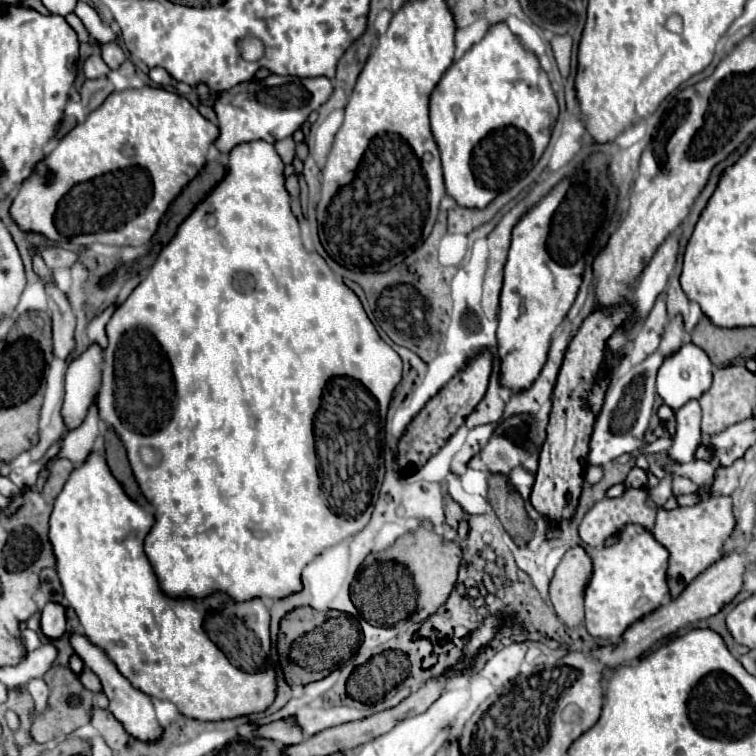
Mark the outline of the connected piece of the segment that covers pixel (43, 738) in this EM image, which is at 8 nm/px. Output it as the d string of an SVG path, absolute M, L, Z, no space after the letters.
M52 666L50 672L46 672L44 676L48 688L50 688L50 698L48 698L48 708L36 718L34 726L32 726L32 736L36 742L48 742L54 738L56 732L74 732L76 728L84 726L90 722L90 714L92 714L92 692L88 692L80 680L72 674L70 668L60 668L60 666Z

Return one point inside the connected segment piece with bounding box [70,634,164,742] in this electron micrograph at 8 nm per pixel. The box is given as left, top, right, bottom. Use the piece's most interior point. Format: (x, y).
(133, 709)

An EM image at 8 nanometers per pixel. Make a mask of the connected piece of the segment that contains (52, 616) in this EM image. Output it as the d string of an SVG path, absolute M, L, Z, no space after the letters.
M48 602L42 610L42 632L48 638L60 638L66 632L66 608L56 602Z

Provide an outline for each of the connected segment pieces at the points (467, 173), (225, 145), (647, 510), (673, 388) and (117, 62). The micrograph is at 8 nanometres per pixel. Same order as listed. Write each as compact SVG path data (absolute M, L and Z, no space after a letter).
M506 22L490 26L480 42L460 60L452 62L430 98L430 124L442 156L446 192L464 208L488 206L498 194L512 188L524 176L524 168L530 172L536 166L550 142L550 130L558 112L552 84L548 74L540 68L536 54L520 44Z
M272 74L266 80L242 82L230 90L220 92L214 110L220 122L220 138L216 148L220 152L230 152L234 146L252 140L264 140L274 144L292 136L308 118L310 112L318 110L332 94L332 82L328 78L276 78L274 80L274 100L272 100Z
M626 488L620 498L602 498L592 510L586 512L580 524L580 538L590 546L602 546L608 536L630 522L652 530L654 518L656 506L648 500L646 490Z
M684 344L674 356L666 358L658 372L658 394L672 408L678 410L688 400L700 398L712 384L712 362L708 354Z
M104 44L104 46L102 46L102 58L104 58L104 62L106 62L112 70L120 68L120 66L124 64L124 60L126 60L124 50L122 50L118 44Z

